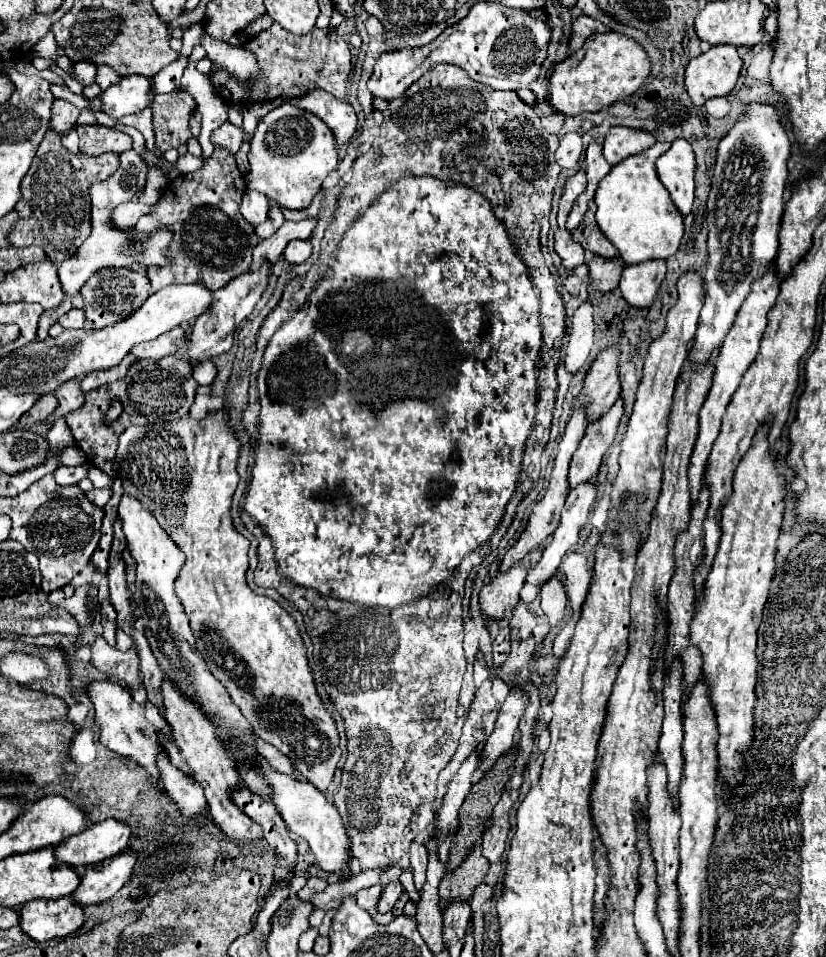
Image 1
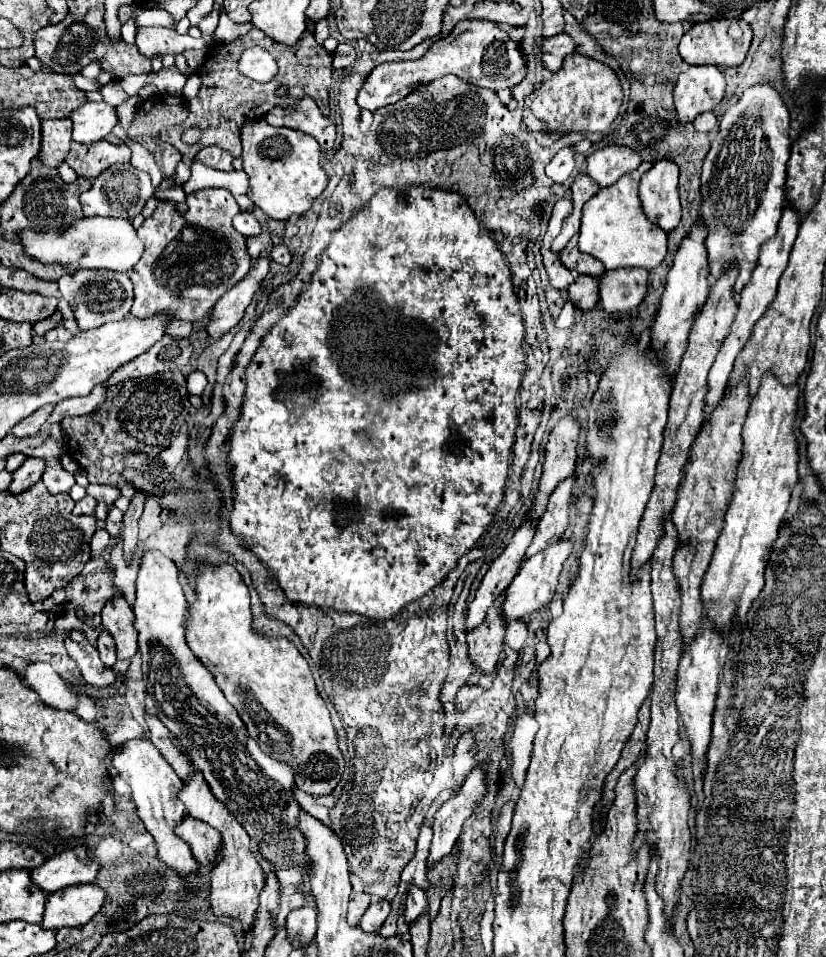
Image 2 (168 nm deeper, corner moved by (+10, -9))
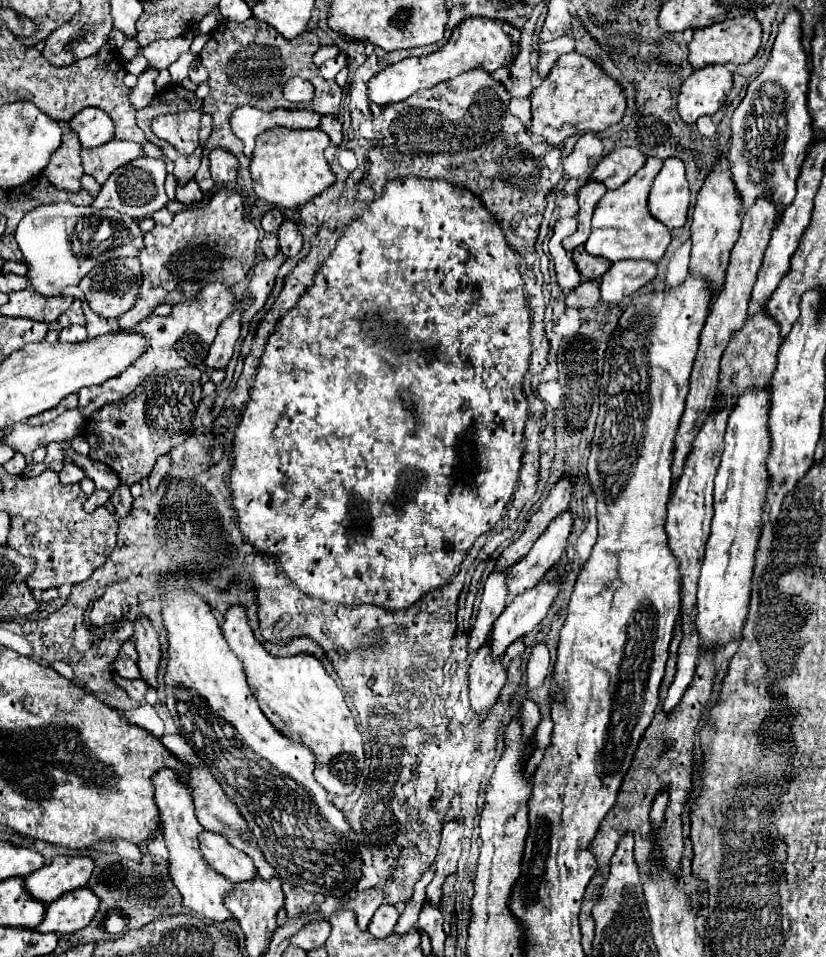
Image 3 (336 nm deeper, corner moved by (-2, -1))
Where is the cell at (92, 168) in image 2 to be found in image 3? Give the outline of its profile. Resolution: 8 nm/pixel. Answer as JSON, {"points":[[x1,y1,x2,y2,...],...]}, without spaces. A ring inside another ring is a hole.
{"points":[[112,139,106,145,100,145,96,149,82,149,82,165,84,165,84,171,102,185,114,169,142,155,144,151,138,143]]}

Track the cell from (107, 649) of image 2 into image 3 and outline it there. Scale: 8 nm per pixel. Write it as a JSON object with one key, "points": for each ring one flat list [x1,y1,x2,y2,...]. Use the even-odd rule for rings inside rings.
{"points":[[132,639,124,641,122,647,120,647,120,651,118,651,118,657,116,657,116,661,114,661,114,669,116,669,116,673,122,675,122,677,128,677,128,679,136,679,136,677,140,677,136,659,138,659,138,655,136,655,136,649,134,649]]}

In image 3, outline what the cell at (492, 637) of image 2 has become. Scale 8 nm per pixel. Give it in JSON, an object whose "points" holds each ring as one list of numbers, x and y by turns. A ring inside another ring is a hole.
{"points":[[488,643,480,647,480,651,472,657,470,665,470,705,476,713,490,711,496,703,504,683,508,677,508,667,502,665,500,659,492,659,492,651,488,651]]}

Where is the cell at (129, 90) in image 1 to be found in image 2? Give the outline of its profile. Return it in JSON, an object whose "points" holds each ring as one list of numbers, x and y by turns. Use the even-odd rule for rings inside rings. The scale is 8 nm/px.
{"points":[[88,101,76,111,72,111,70,121,74,125,72,139,76,143,82,143,82,145,96,143,96,141,102,141,116,125,116,109,104,101,100,103]]}

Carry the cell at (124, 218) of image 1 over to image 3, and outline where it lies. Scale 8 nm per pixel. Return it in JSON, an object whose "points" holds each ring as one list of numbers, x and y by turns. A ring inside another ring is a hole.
{"points":[[54,203,36,207,20,221,16,229,16,241,20,243,20,251,24,261,28,263,28,279,32,287,40,295,58,295,66,285,78,285,80,279,98,263,114,259,114,257,138,257,140,247,144,247,144,233,136,219,128,215,120,215,112,209,94,209,94,207,78,207,72,203],[96,219,108,221,110,229,104,235,102,243,96,243],[118,223,118,233,116,231],[114,225,114,229,112,229],[92,231,92,233,90,233],[116,235,120,235,120,247,116,247],[82,265,82,267,80,267]]}

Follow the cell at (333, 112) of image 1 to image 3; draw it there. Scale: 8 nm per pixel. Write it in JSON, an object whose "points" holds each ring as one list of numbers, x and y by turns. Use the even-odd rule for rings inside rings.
{"points":[[322,115,320,129,328,133,332,145,340,145,340,141,342,141,342,123,340,123,338,117,334,117,334,115]]}

